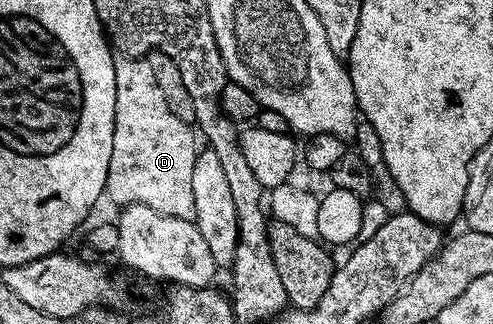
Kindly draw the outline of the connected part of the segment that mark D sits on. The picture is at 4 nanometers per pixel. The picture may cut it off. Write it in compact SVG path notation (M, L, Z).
M117 55L113 64L115 133L105 182L107 199L116 205L142 203L164 215L193 220L195 197L191 194L191 169L195 169L199 150L194 128L171 113L148 58L132 59Z

